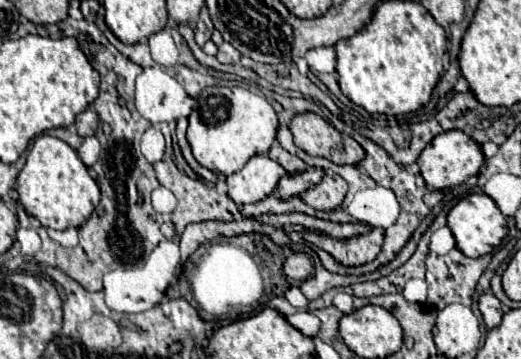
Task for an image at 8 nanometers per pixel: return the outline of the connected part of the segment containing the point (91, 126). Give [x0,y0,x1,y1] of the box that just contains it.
[76,108,98,138]

